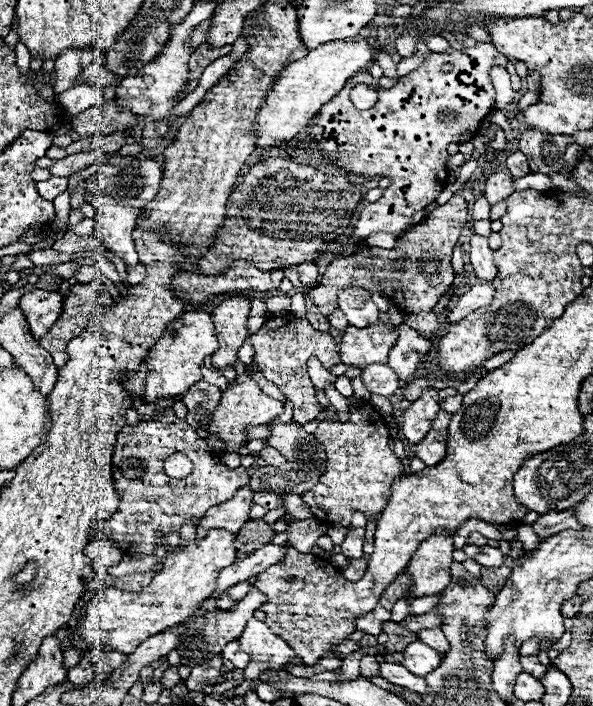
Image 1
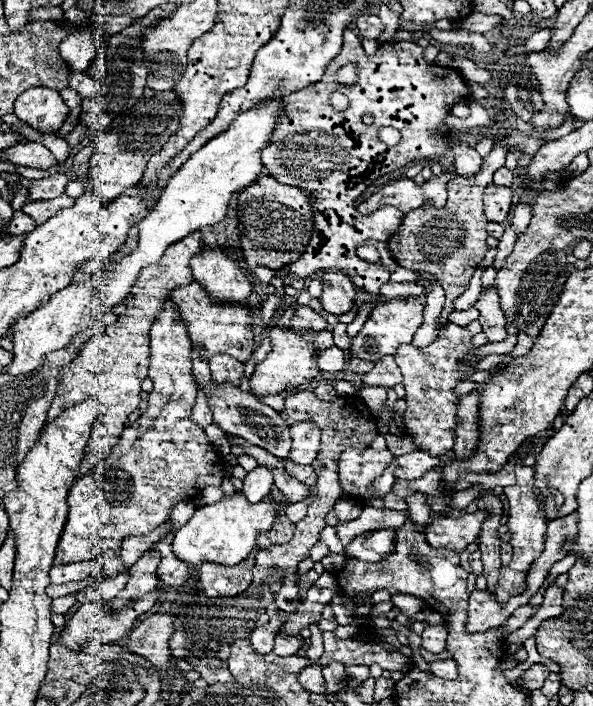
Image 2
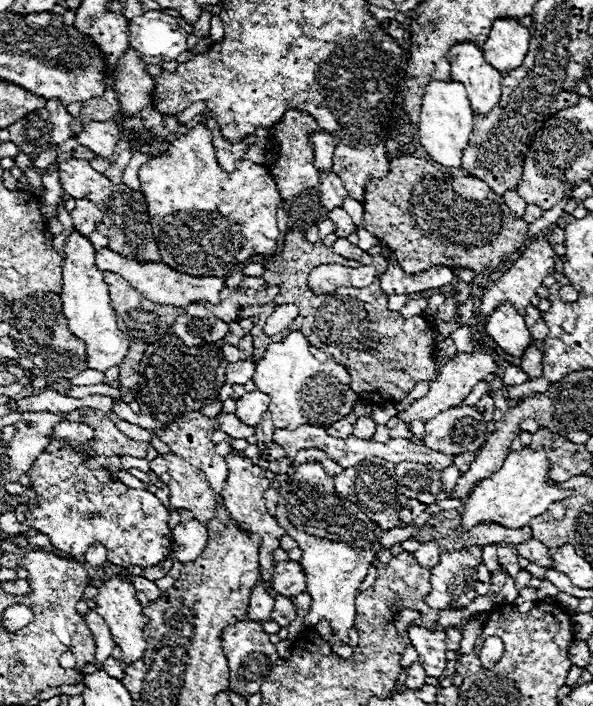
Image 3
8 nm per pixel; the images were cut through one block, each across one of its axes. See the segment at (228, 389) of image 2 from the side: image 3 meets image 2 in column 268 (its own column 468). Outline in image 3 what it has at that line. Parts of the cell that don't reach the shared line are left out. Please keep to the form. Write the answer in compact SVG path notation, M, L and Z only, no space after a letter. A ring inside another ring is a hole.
M456 406L448 412L440 412L440 416L428 420L424 428L426 436L422 444L448 456L480 450L488 434L482 414L472 406Z

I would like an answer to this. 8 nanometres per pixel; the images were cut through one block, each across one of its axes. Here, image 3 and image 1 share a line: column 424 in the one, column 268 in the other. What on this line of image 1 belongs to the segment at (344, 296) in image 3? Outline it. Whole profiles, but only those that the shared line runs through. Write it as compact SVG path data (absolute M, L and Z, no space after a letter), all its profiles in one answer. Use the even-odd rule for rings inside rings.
M276 316L266 320L266 324L250 336L252 346L254 346L254 356L256 356L256 364L260 368L260 372L264 374L264 378L268 378L270 382L274 382L288 400L294 402L294 422L298 424L308 424L312 420L316 420L316 416L322 412L322 406L316 400L316 390L308 378L308 368L306 362L310 356L316 356L324 368L332 368L334 364L338 364L338 344L334 342L334 338L326 332L318 332L314 330L308 320L300 320L300 318L290 318L290 316Z

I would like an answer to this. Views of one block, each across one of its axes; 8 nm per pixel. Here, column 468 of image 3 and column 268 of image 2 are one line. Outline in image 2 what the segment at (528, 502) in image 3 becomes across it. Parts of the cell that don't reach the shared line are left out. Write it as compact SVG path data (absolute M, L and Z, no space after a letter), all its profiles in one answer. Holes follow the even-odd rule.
M234 492L232 496L224 496L220 502L196 510L188 524L184 524L174 534L172 550L180 560L188 562L196 570L202 566L202 562L234 566L250 556L250 552L256 548L256 536L266 532L274 524L278 512L280 502L274 502L270 496L256 504L250 504L242 492Z

